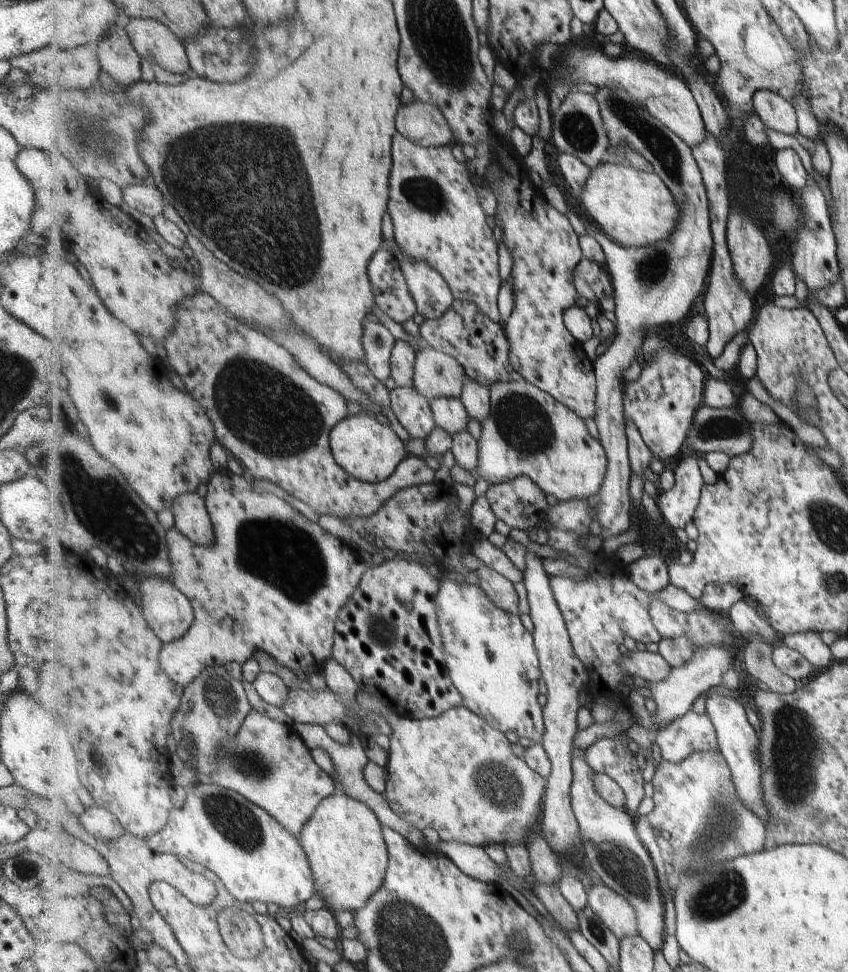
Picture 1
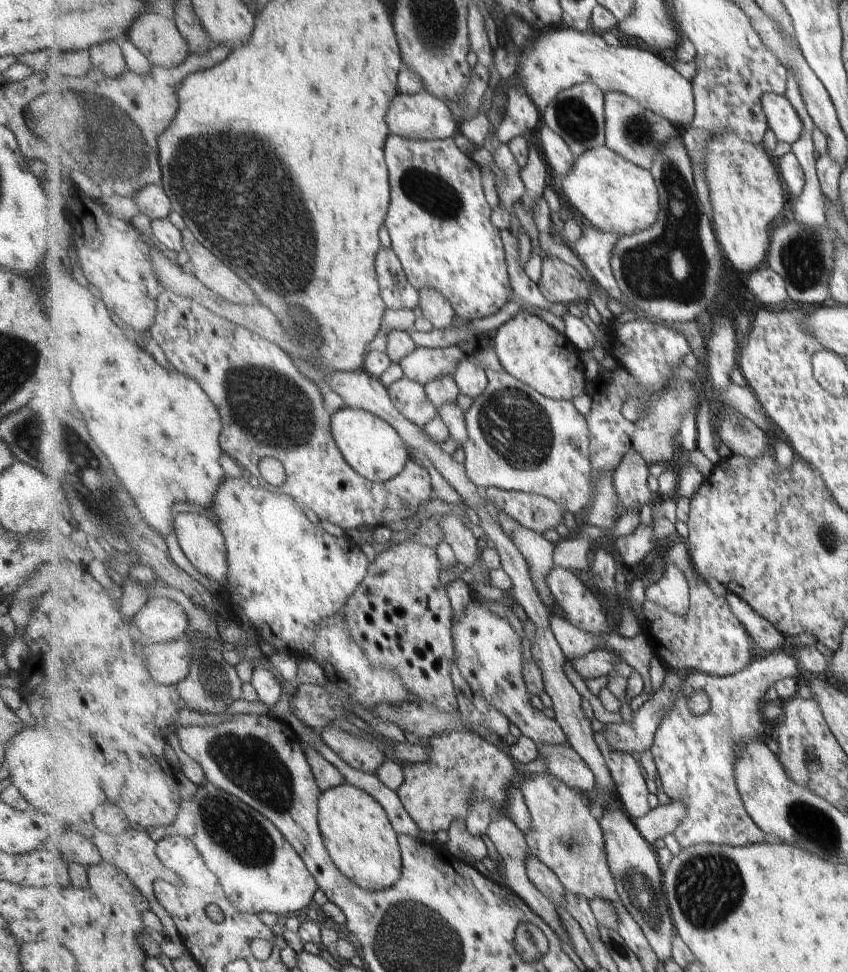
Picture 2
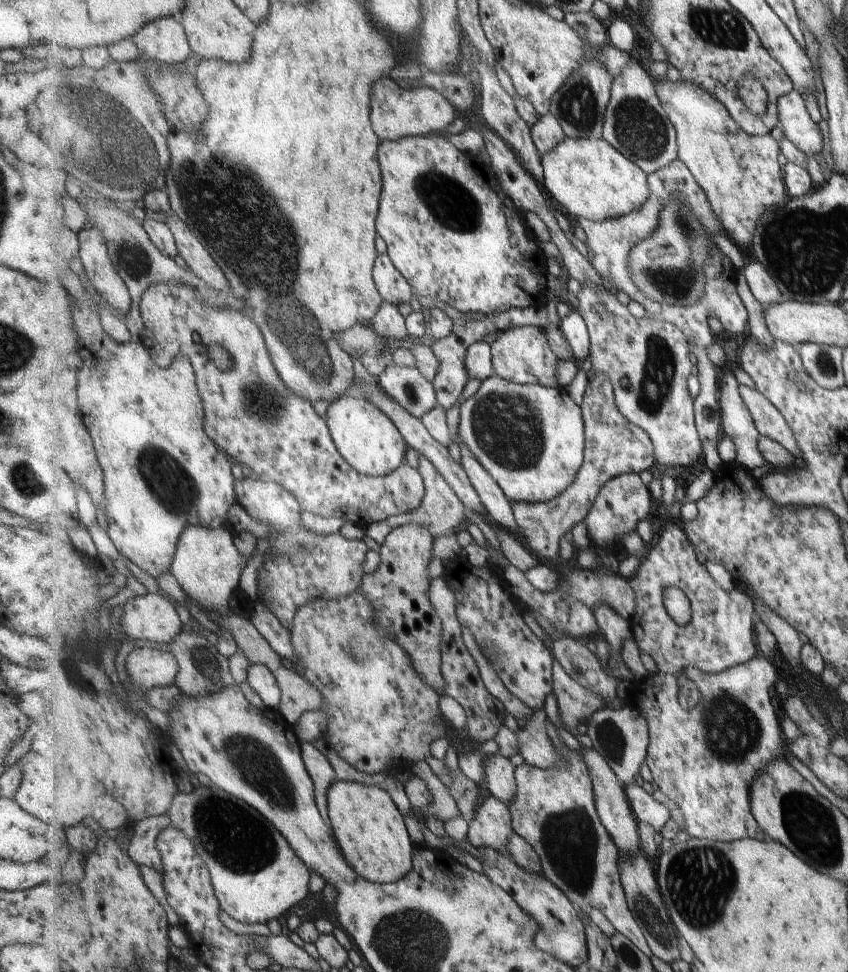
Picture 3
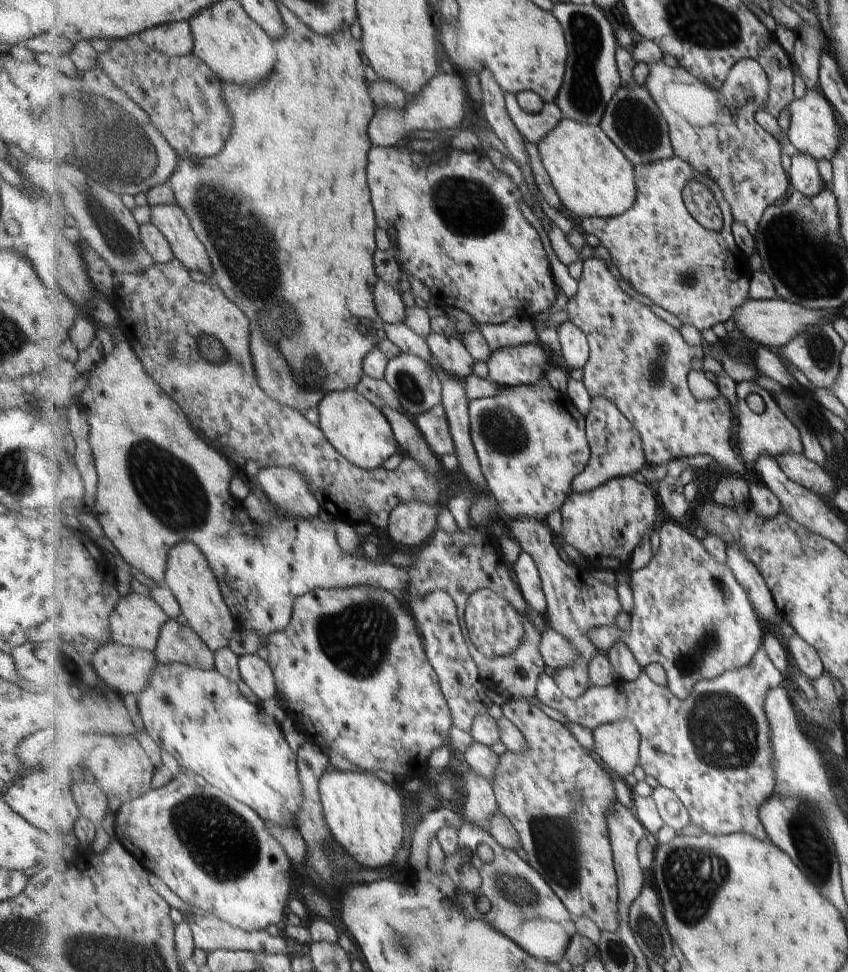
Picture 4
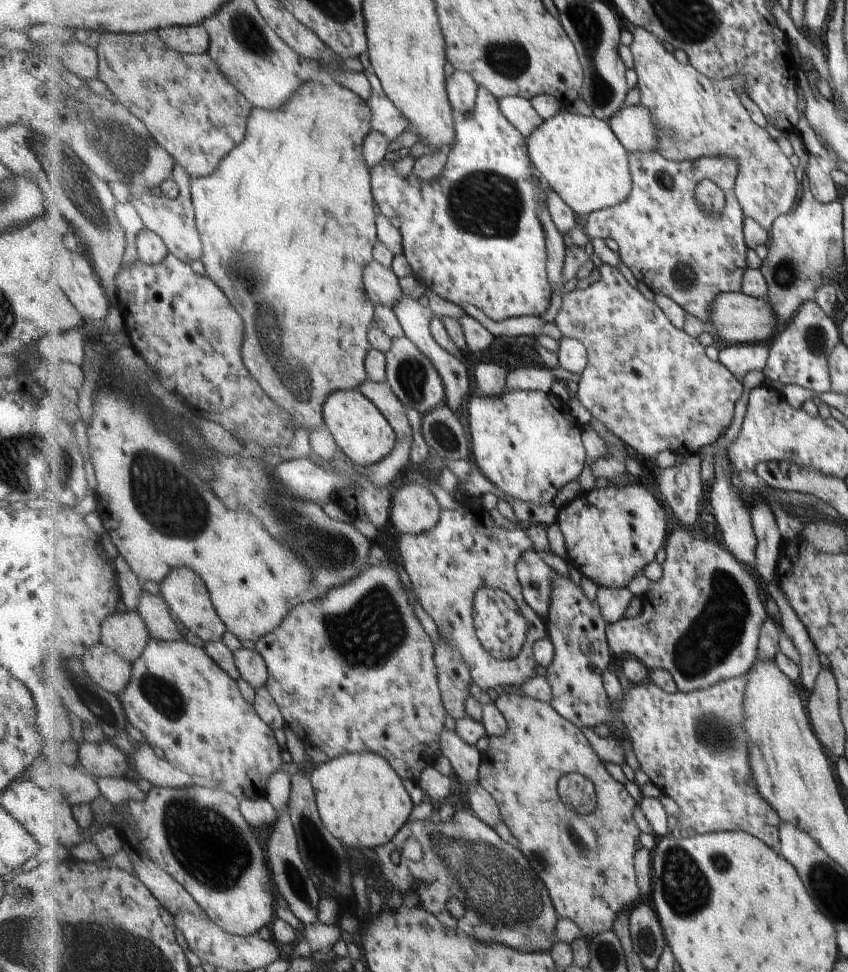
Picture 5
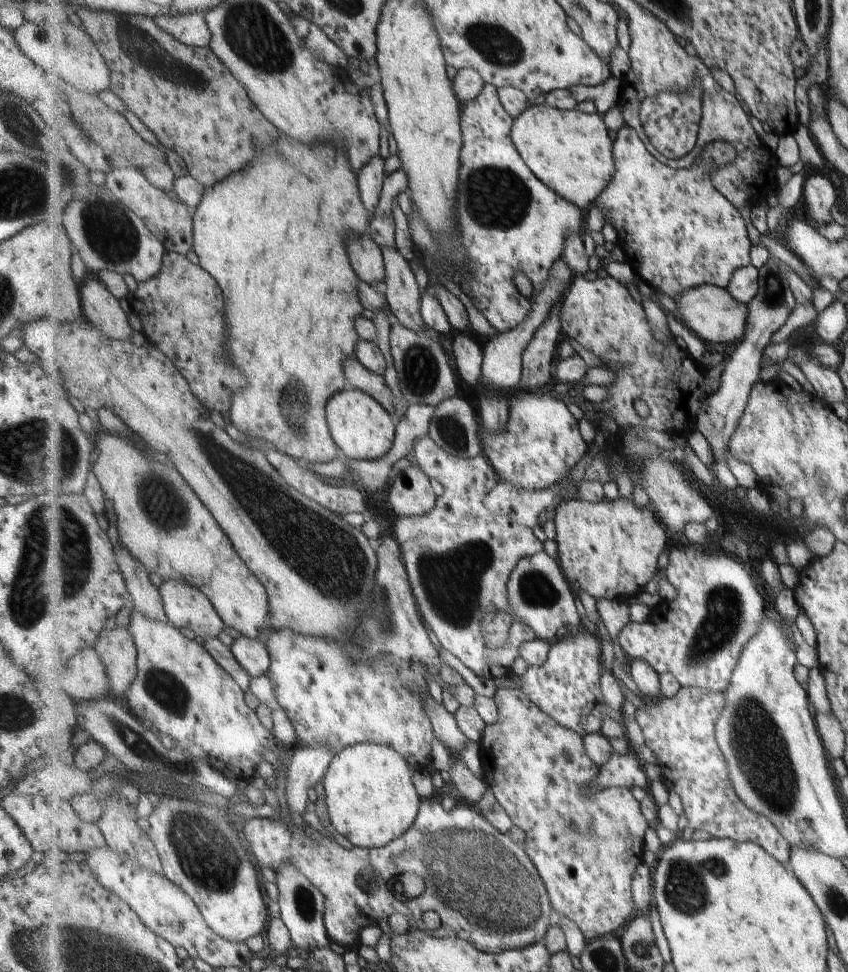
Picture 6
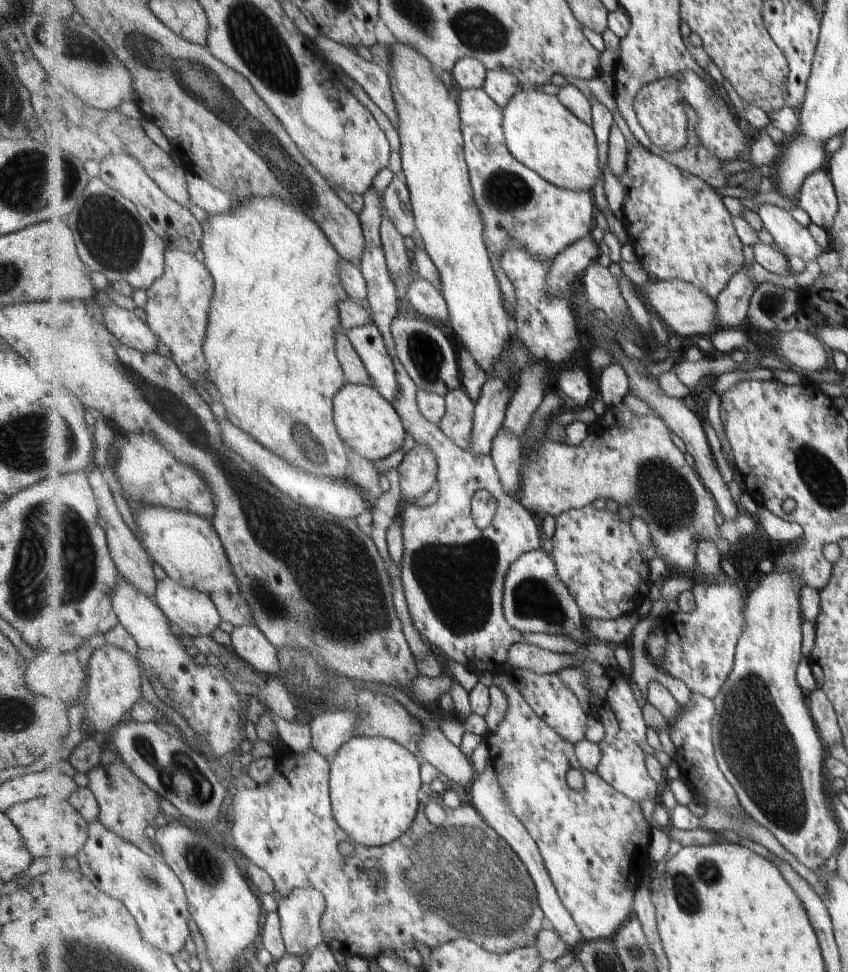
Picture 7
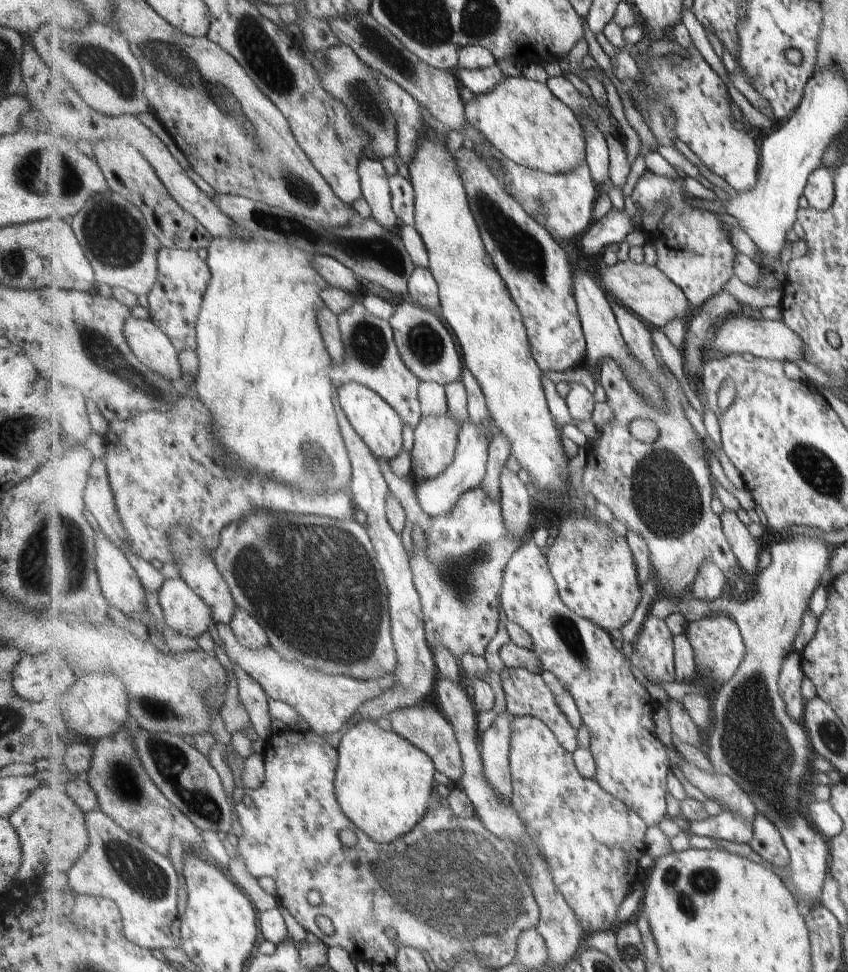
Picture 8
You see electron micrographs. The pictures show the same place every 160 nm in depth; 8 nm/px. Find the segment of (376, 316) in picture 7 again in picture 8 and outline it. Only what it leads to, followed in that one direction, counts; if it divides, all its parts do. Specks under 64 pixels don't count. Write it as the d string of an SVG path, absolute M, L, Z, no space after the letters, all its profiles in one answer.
M479 485L473 490L465 491L460 499L455 503L455 506L446 515L437 515L430 518L430 529L431 534L425 536L427 549L416 549L414 546L412 548L412 553L410 554L410 567L412 568L414 574L414 583L420 594L420 599L422 600L422 607L424 610L424 621L426 624L426 637L428 642L431 644L431 649L434 651L438 647L445 647L450 650L458 659L461 656L465 656L467 652L483 656L487 652L487 646L491 644L491 640L499 634L499 622L502 622L502 616L505 616L502 610L502 598L501 593L504 589L504 574L508 568L509 561L512 560L513 555L527 542L529 534L523 535L512 535L508 526L506 525L504 514L502 513L502 502L492 499L486 490Z

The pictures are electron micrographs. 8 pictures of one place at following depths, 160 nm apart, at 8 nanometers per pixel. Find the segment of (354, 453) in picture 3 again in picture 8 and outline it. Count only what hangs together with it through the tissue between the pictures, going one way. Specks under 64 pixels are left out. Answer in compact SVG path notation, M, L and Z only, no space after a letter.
M349 380L338 388L338 393L342 409L371 452L388 462L397 458L403 450L402 416L380 394L377 394L377 391L363 383Z

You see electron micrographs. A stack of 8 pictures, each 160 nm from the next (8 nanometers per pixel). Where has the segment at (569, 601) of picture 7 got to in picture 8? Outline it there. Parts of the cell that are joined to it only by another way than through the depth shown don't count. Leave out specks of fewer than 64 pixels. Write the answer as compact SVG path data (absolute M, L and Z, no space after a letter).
M532 538L513 555L504 574L504 589L501 593L502 610L505 620L522 626L532 636L532 648L539 656L543 670L554 672L574 696L581 711L584 723L589 727L592 743L590 749L597 763L595 781L612 795L620 798L627 806L640 814L650 827L667 816L667 774L669 774L669 754L667 747L657 738L653 713L657 704L647 692L647 688L633 674L631 666L637 667L643 674L662 681L676 682L675 660L673 660L673 633L666 619L648 615L634 640L628 659L619 648L615 648L613 638L604 627L588 618L578 615L569 608L560 595L559 586L551 572L547 554Z

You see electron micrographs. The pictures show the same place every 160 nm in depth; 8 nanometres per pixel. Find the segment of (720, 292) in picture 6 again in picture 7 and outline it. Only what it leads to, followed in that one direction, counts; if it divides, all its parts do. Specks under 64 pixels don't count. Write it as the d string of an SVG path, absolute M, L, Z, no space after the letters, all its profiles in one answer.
M679 279L657 280L646 285L645 288L642 287L642 292L647 304L654 308L654 312L657 312L676 334L708 338L724 327L720 320L717 297L701 287Z

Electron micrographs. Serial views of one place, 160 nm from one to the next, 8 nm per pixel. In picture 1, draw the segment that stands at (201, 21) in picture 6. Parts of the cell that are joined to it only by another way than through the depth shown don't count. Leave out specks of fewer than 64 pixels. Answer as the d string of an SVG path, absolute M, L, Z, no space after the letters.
M132 19L125 29L143 61L159 63L172 73L192 73L185 45L162 22L155 19Z

